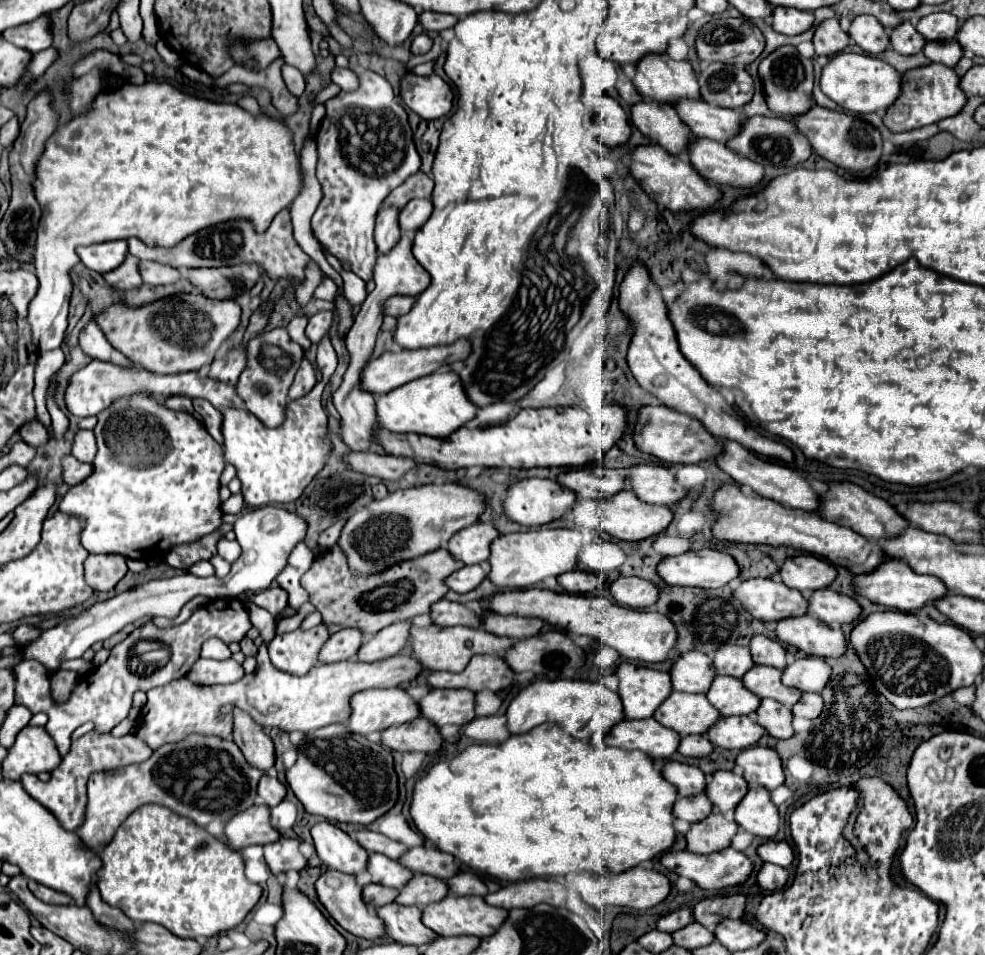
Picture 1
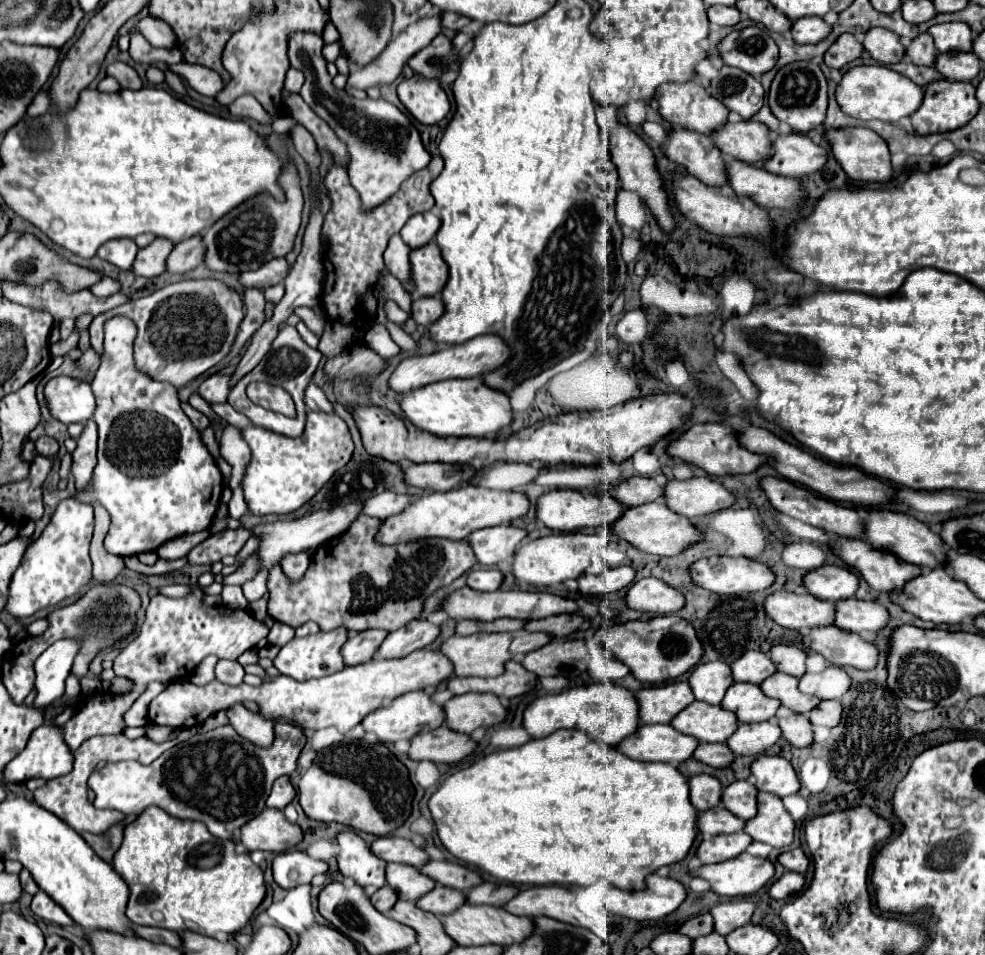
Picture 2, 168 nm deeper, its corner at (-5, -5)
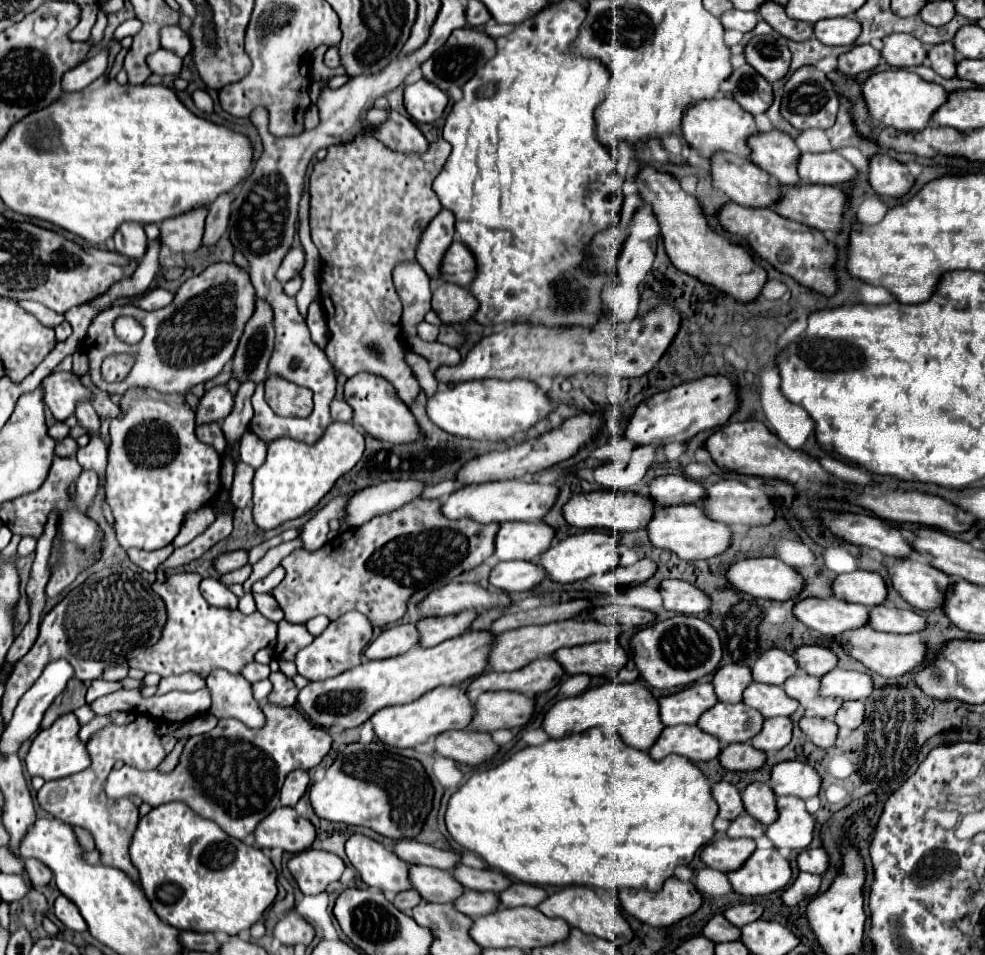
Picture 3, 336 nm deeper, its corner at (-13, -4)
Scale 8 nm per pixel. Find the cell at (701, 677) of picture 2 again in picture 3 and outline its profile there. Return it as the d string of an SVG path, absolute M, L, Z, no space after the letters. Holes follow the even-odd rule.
M740 664L722 666L712 680L716 696L720 702L738 704L742 702L742 692L752 684L752 670Z

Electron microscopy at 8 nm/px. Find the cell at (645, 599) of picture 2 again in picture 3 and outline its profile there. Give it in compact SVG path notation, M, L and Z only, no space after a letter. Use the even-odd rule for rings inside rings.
M664 580L660 584L664 608L678 614L700 614L710 608L710 596L686 580Z

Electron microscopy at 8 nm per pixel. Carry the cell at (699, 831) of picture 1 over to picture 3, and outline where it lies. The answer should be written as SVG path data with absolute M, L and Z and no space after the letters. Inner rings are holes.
M722 838L704 846L704 850L700 852L700 858L708 868L714 868L720 872L734 872L752 856L754 850L756 850L756 842L750 838L748 840Z

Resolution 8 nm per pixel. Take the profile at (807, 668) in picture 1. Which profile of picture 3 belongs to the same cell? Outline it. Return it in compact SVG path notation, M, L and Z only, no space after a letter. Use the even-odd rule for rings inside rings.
M834 668L832 672L828 672L820 682L822 682L820 694L840 696L844 700L866 700L874 688L870 674L840 670L840 668Z

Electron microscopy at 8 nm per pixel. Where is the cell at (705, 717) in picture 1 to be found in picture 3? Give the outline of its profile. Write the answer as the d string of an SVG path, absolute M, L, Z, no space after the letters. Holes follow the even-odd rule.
M718 702L712 710L706 710L704 716L698 720L698 726L718 736L722 744L734 744L734 742L750 742L764 724L764 716L746 706L746 704L724 704Z

